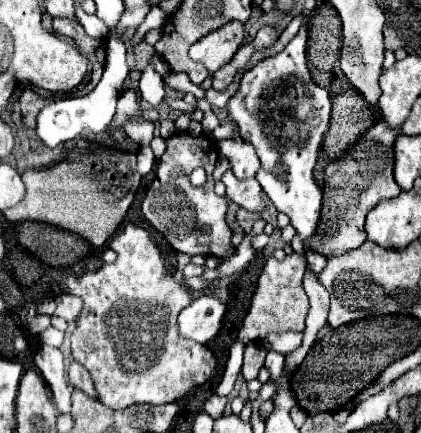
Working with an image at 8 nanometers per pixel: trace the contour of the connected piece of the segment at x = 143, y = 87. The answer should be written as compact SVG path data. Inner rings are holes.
M149 60L141 80L139 80L139 94L141 100L145 100L149 106L159 106L165 98L165 86L163 86L163 78L157 74L157 70L153 68L153 62Z

